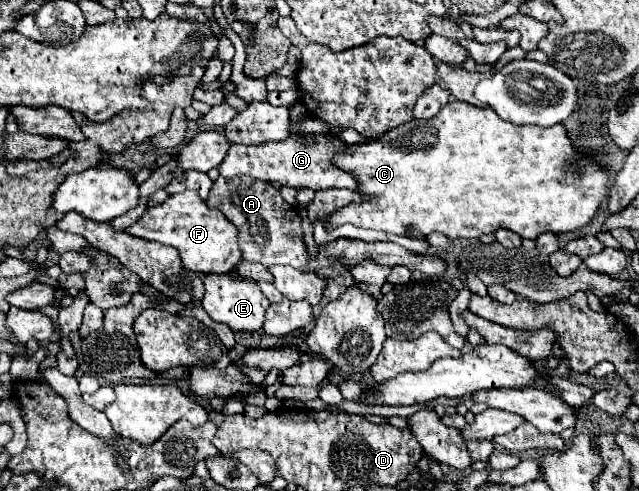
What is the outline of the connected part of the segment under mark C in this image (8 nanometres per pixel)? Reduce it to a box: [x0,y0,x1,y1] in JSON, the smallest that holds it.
[325,100,607,240]

